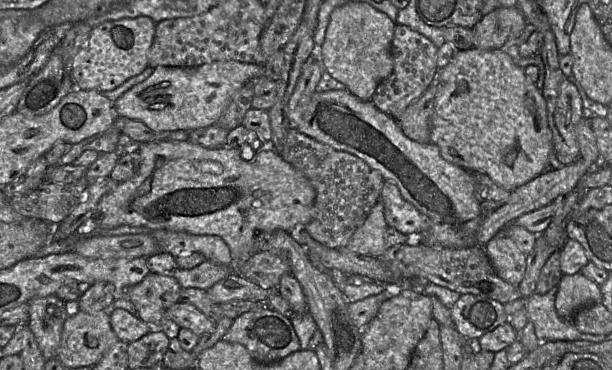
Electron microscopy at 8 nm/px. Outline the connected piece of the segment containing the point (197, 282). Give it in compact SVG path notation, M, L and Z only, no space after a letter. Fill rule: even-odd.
M205 260L192 269L176 267L172 273L182 288L207 290L215 283L226 278L232 272L232 266L224 266Z

